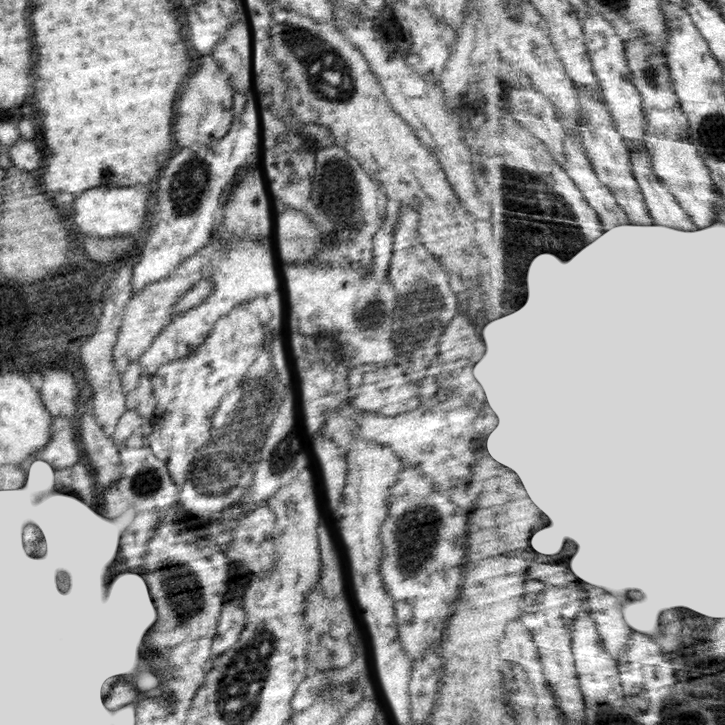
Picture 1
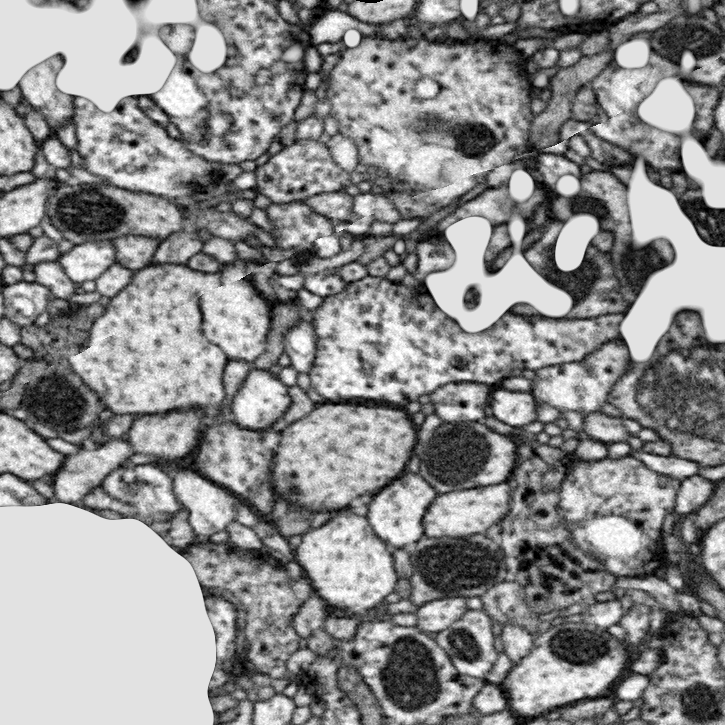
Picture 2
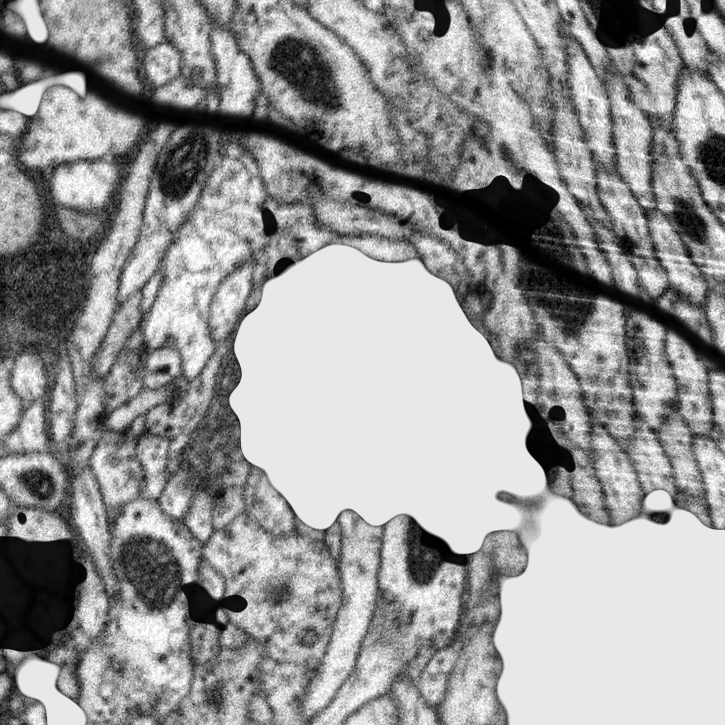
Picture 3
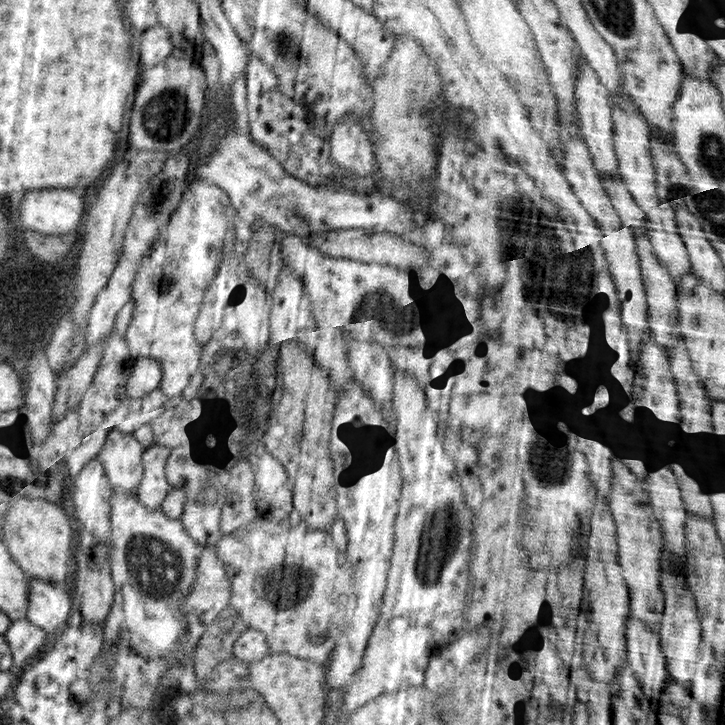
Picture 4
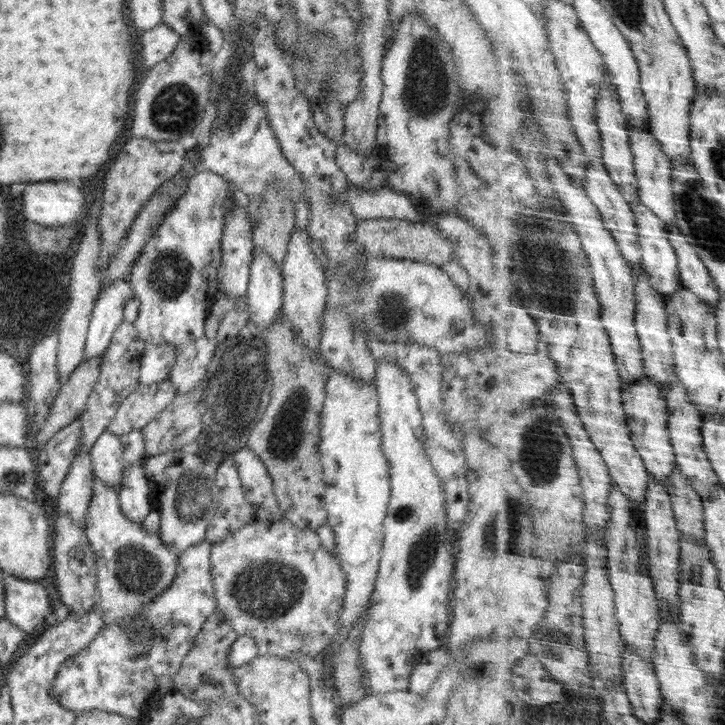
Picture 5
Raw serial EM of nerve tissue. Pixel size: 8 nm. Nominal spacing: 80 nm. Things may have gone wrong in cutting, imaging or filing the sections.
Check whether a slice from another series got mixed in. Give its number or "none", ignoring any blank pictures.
2

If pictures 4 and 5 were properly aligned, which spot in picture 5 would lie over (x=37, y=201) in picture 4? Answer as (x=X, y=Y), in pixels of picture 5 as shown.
(x=49, y=196)

